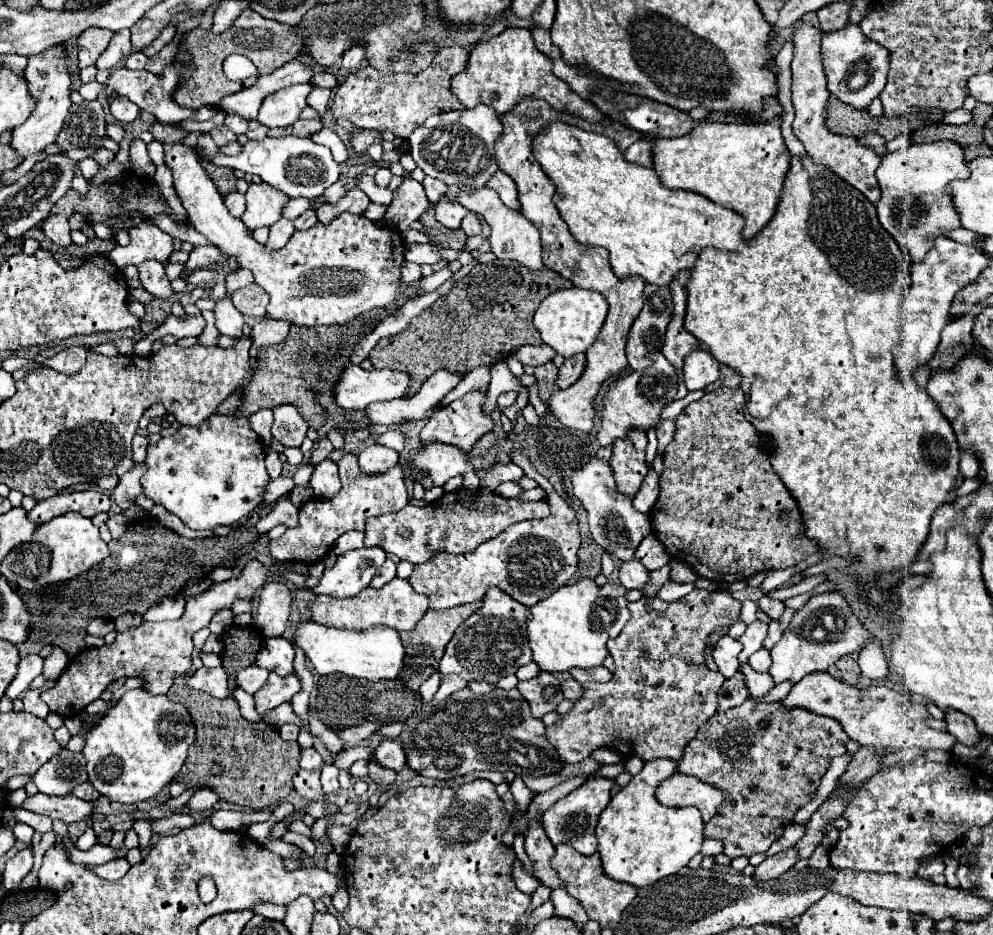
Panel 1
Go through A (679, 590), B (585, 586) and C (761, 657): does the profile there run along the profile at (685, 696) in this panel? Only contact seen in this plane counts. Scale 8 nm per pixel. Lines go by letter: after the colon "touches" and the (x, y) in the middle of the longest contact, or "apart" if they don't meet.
A: touches (675, 600)
B: touches (620, 631)
C: apart

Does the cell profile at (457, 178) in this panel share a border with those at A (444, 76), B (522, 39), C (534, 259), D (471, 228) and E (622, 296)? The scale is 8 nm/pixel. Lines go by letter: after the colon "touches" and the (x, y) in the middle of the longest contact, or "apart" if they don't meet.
A: touches (430, 116)
B: touches (484, 104)
C: touches (454, 185)
D: apart
E: touches (495, 142)

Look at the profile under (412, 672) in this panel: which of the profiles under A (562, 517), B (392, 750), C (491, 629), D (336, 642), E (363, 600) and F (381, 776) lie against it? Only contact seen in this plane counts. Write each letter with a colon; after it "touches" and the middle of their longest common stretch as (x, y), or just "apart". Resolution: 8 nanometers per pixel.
A: touches (455, 606)
B: apart
C: touches (454, 633)
D: touches (405, 654)
E: touches (416, 623)
F: apart

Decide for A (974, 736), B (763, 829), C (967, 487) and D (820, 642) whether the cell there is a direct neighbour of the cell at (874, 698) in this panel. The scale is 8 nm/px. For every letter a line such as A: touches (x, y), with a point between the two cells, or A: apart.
A: touches (952, 734)
B: touches (817, 714)
C: apart
D: touches (809, 674)

